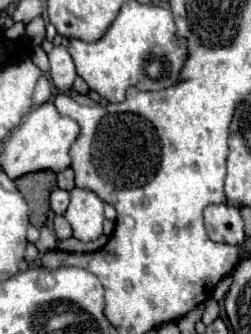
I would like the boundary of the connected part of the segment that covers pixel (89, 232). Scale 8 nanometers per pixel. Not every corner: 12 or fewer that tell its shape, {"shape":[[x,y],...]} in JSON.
{"shape":[[75,187],[65,213],[73,237],[93,241],[103,233],[103,201]]}

